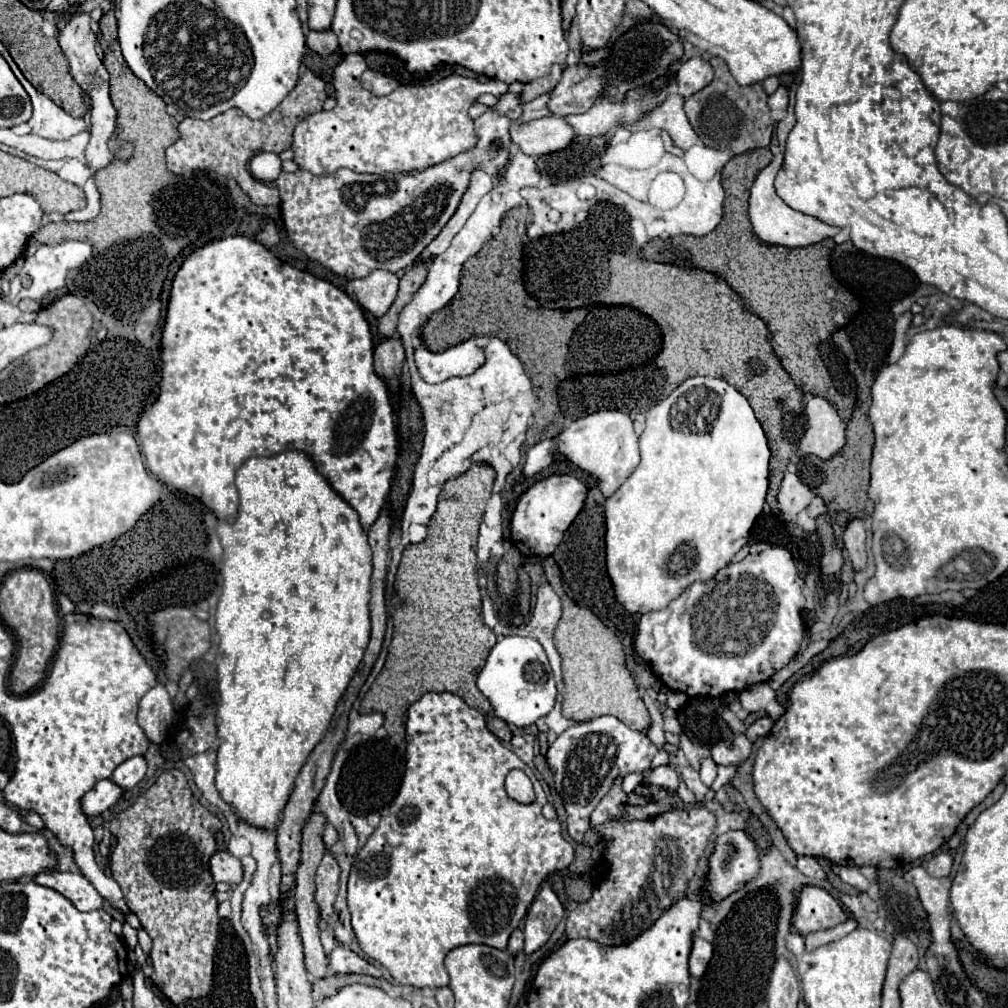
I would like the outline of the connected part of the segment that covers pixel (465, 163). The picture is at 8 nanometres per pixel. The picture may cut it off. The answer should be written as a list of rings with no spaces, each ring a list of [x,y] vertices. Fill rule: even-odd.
[[[486,111],[484,115],[480,115],[480,117],[474,121],[474,131],[476,131],[478,141],[476,141],[476,145],[474,145],[472,149],[468,149],[468,151],[464,151],[464,153],[460,153],[460,155],[456,155],[456,157],[450,157],[450,159],[446,159],[446,161],[442,161],[442,163],[438,163],[438,165],[426,167],[426,169],[422,169],[422,171],[410,171],[410,173],[380,173],[380,175],[372,175],[372,173],[354,173],[354,171],[350,171],[350,169],[338,169],[338,171],[330,173],[330,175],[312,175],[310,171],[302,171],[302,169],[296,171],[296,173],[286,173],[286,171],[282,171],[280,177],[276,179],[276,185],[278,185],[278,191],[280,191],[280,205],[282,205],[280,209],[282,209],[282,219],[284,219],[284,227],[286,227],[286,231],[288,231],[290,241],[294,243],[296,249],[304,251],[310,259],[322,263],[324,267],[332,269],[336,275],[342,275],[342,277],[346,277],[346,279],[364,277],[364,275],[368,275],[368,273],[374,271],[374,269],[388,269],[388,271],[392,271],[392,273],[402,273],[402,269],[412,267],[412,263],[416,261],[416,257],[428,247],[428,243],[440,233],[440,229],[442,229],[442,227],[448,223],[448,219],[456,213],[456,209],[458,209],[458,205],[460,205],[460,199],[462,199],[462,195],[464,195],[466,189],[468,189],[468,183],[470,183],[472,173],[474,173],[476,169],[482,169],[482,171],[486,171],[486,173],[494,179],[494,177],[498,177],[498,175],[506,169],[506,163],[508,163],[510,157],[512,157],[512,139],[510,139],[510,135],[508,135],[510,125],[512,125],[512,121],[510,121],[508,117],[498,115],[498,113],[494,113],[494,111]]]

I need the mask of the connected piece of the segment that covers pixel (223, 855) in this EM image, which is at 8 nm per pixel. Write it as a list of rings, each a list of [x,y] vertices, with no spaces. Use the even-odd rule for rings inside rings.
[[[218,851],[210,859],[210,869],[214,875],[214,881],[224,881],[230,885],[238,885],[244,879],[244,869],[240,859],[230,855],[228,851]]]

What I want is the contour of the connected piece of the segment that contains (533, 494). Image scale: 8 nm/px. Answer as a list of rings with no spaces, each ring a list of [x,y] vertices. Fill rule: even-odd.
[[[554,473],[548,475],[534,485],[530,485],[520,501],[516,503],[516,509],[512,513],[512,527],[510,527],[510,537],[512,543],[518,547],[518,551],[526,557],[548,557],[554,553],[554,549],[560,545],[566,529],[572,525],[580,509],[584,507],[588,495],[588,487],[584,481],[572,475],[564,473]]]

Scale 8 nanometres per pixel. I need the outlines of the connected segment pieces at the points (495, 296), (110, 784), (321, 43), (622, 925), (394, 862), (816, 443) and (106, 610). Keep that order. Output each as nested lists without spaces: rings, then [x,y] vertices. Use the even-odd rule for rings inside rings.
[[[508,211],[502,221],[502,231],[480,249],[480,255],[474,255],[468,263],[464,263],[456,299],[428,319],[422,327],[422,339],[430,351],[446,351],[448,347],[478,335],[504,339],[504,343],[508,343],[508,347],[512,347],[516,357],[524,363],[532,385],[554,391],[560,381],[568,377],[564,365],[570,337],[576,331],[576,321],[568,319],[566,311],[540,307],[536,299],[526,293],[522,283],[522,241],[526,237],[526,229],[526,211]]]
[[[102,779],[98,781],[82,799],[82,807],[84,813],[88,817],[92,815],[100,815],[102,811],[110,809],[120,797],[122,797],[124,789],[120,785],[116,785],[112,779]]]
[[[314,31],[308,32],[306,45],[317,55],[325,58],[336,51],[339,47],[338,37],[332,31]]]
[[[622,779],[616,781],[616,787],[612,787],[590,817],[592,827],[596,827],[606,841],[612,839],[604,853],[610,871],[606,881],[594,889],[592,897],[578,903],[568,915],[566,933],[570,939],[588,937],[602,945],[632,941],[640,931],[648,929],[666,907],[684,897],[696,861],[704,853],[708,837],[714,831],[714,815],[704,807],[666,811],[650,821],[612,821],[612,817],[622,815],[626,807],[626,795],[622,793],[620,783]]]
[[[426,693],[420,701],[412,703],[408,709],[408,721],[406,721],[406,743],[408,743],[408,747],[406,747],[406,771],[404,771],[404,781],[402,781],[402,787],[398,791],[398,797],[392,803],[388,815],[382,817],[378,829],[368,837],[366,845],[354,857],[352,871],[350,871],[348,878],[348,907],[352,913],[352,927],[354,927],[354,933],[360,941],[362,951],[370,959],[374,959],[383,968],[388,969],[394,981],[402,986],[404,998],[408,999],[408,993],[412,989],[422,989],[422,995],[436,999],[436,989],[449,986],[450,977],[448,971],[444,969],[446,953],[460,947],[460,945],[468,945],[468,943],[482,943],[482,945],[490,945],[496,949],[506,949],[512,931],[524,919],[524,915],[526,915],[536,891],[540,889],[542,881],[548,877],[548,873],[564,869],[574,861],[574,847],[562,837],[560,821],[548,821],[542,815],[542,807],[548,803],[548,799],[546,799],[544,789],[538,783],[534,771],[514,751],[502,747],[500,739],[488,731],[484,715],[480,711],[468,707],[462,697],[452,695],[452,693]],[[510,769],[522,769],[532,779],[534,791],[536,791],[536,801],[532,805],[522,805],[522,803],[518,803],[506,795],[504,777],[508,775]]]
[[[822,397],[806,399],[808,429],[800,443],[802,455],[816,455],[822,461],[832,459],[846,443],[846,423],[838,417],[836,409]]]
[[[104,602],[95,603],[91,609],[91,615],[102,620],[117,620],[116,609]]]

